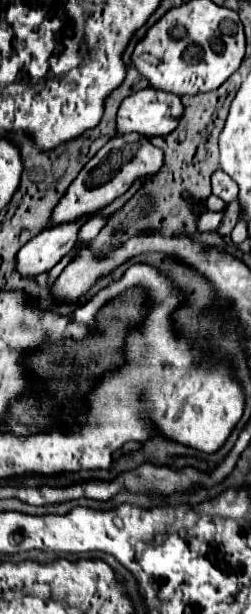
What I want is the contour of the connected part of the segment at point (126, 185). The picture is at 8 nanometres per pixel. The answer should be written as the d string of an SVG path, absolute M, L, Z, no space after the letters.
M141 134L115 136L83 166L79 176L69 186L67 194L61 198L61 202L53 210L51 224L73 222L81 216L87 216L87 214L101 210L103 206L111 204L117 196L125 194L135 180L157 174L161 170L163 162L165 162L165 156L161 154L161 148L153 146L149 142L149 136L141 136Z

